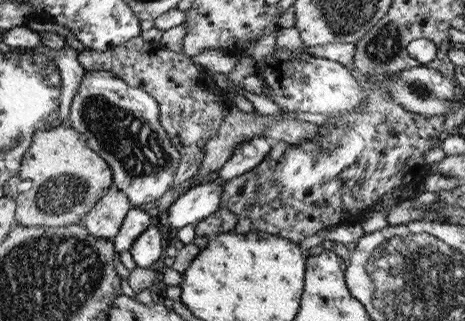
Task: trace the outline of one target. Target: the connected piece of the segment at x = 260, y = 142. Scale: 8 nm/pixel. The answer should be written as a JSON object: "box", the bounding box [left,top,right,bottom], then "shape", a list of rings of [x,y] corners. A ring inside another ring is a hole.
{"box":[217,134,270,180],"shape":[[[263,134],[237,144],[237,148],[231,153],[231,158],[227,159],[218,171],[217,180],[233,180],[233,178],[239,178],[239,175],[254,169],[269,153],[270,144],[270,140]]]}

